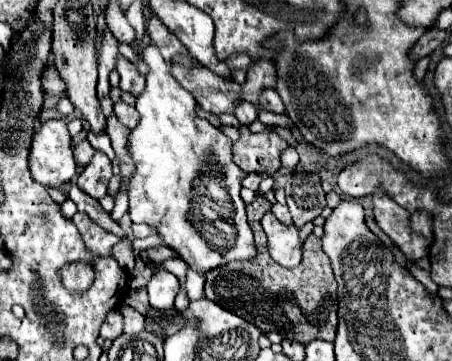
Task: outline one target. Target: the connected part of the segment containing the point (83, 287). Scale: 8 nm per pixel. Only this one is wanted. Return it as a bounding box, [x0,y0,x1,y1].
[60,262,94,292]

